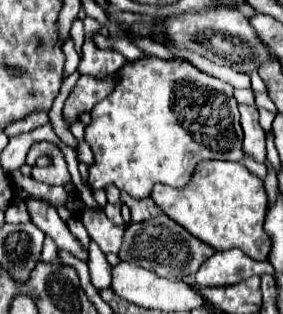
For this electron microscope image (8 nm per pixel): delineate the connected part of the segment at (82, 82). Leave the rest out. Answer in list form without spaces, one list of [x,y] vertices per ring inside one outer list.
[[[115,73],[109,75],[105,81],[97,81],[89,75],[81,75],[79,81],[75,83],[71,95],[65,101],[65,109],[63,109],[65,121],[73,123],[79,117],[79,113],[91,111],[93,105],[97,105],[101,99],[105,99],[113,89],[113,79],[115,79]]]

